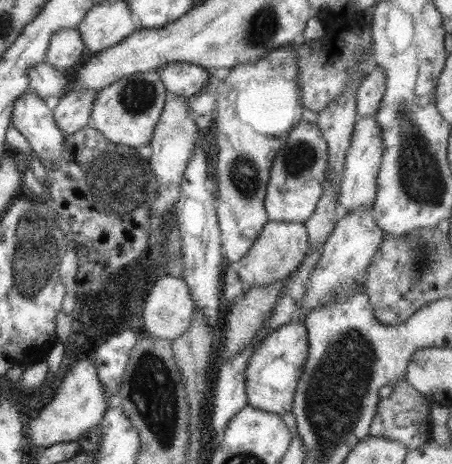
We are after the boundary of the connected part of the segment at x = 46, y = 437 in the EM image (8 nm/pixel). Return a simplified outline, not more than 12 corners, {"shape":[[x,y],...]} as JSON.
{"shape":[[92,360],[29,421],[31,447],[77,441],[109,403]]}

